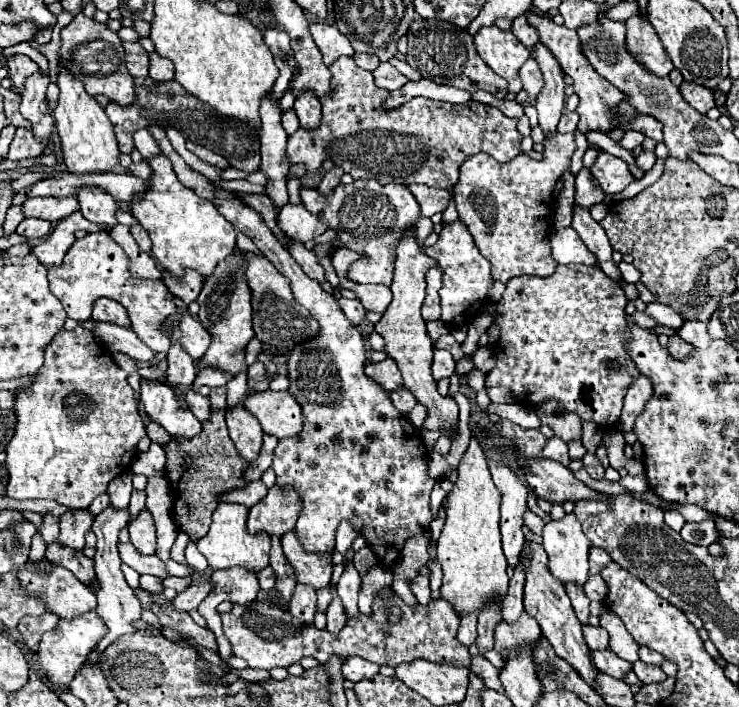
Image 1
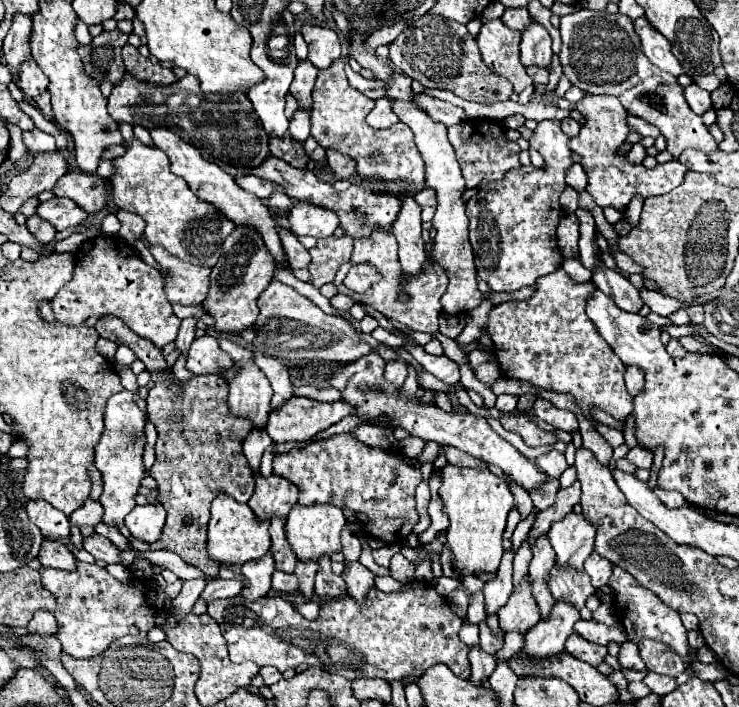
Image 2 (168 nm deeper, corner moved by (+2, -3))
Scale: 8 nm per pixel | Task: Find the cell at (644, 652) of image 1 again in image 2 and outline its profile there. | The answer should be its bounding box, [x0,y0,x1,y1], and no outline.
[617,642,645,670]

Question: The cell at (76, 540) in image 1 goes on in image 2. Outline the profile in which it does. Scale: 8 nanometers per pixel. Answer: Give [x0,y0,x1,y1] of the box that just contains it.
[69,500,103,526]

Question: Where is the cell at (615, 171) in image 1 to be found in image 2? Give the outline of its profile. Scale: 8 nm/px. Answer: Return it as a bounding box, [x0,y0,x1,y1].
[569,94,689,214]

